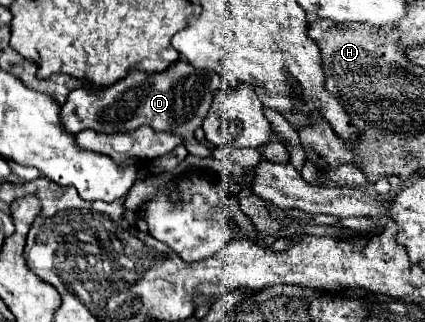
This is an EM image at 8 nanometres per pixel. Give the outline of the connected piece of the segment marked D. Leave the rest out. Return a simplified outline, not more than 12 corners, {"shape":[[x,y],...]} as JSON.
{"shape":[[180,58],[160,74],[132,70],[62,106],[66,130],[186,134],[190,154],[228,84]]}

